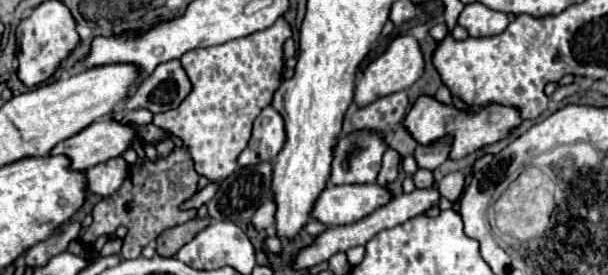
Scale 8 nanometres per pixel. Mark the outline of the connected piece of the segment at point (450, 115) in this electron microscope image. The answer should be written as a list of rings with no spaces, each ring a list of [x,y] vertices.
[[[421,96],[409,116],[405,118],[405,126],[409,128],[409,132],[413,134],[413,138],[419,142],[419,144],[431,144],[443,136],[453,136],[453,148],[451,148],[451,158],[453,160],[459,160],[475,150],[479,150],[481,146],[487,146],[487,144],[493,144],[501,138],[505,138],[515,126],[519,126],[521,122],[521,116],[519,116],[519,110],[517,108],[511,108],[511,106],[497,106],[497,104],[491,104],[491,106],[485,106],[485,108],[479,108],[475,110],[473,114],[469,112],[461,112],[457,110],[455,106],[445,106],[441,102],[437,102],[435,98],[431,96]]]

